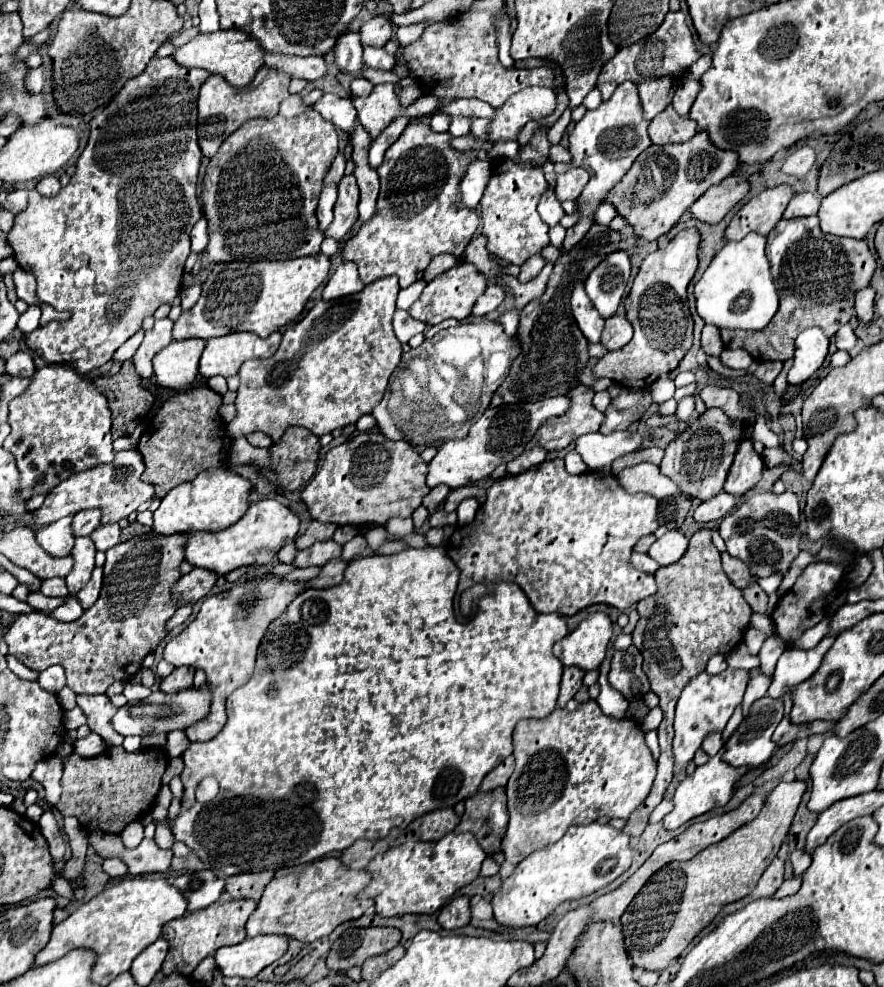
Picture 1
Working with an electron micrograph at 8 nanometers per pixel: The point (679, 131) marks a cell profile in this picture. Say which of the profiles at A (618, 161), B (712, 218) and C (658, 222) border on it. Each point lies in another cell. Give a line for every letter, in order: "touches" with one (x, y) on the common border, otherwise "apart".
A: touches (648, 132)
B: apart
C: touches (675, 142)

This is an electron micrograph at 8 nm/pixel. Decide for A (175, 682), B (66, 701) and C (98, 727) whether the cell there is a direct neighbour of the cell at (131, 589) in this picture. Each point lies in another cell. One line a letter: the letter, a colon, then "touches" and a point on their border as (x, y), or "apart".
A: apart
B: touches (71, 690)
C: touches (90, 693)

